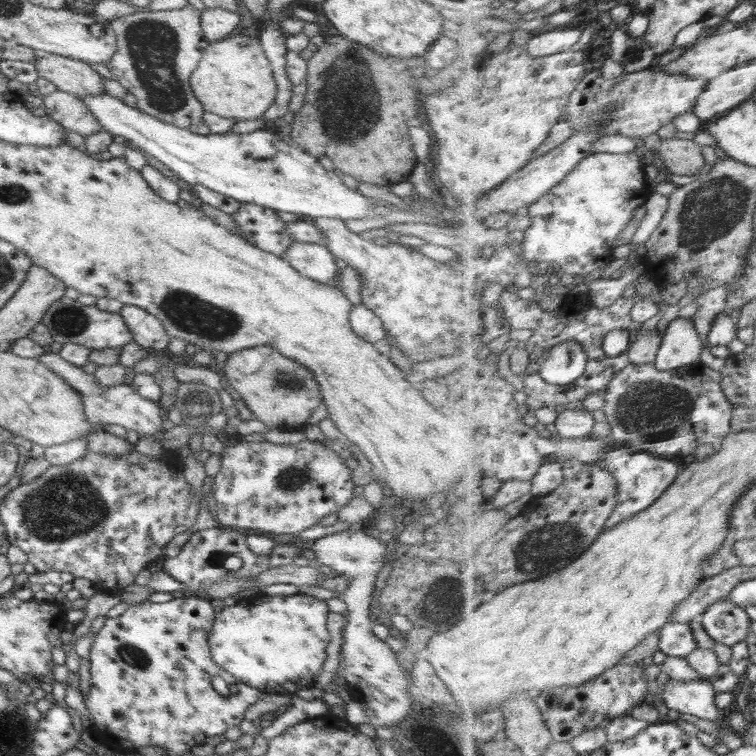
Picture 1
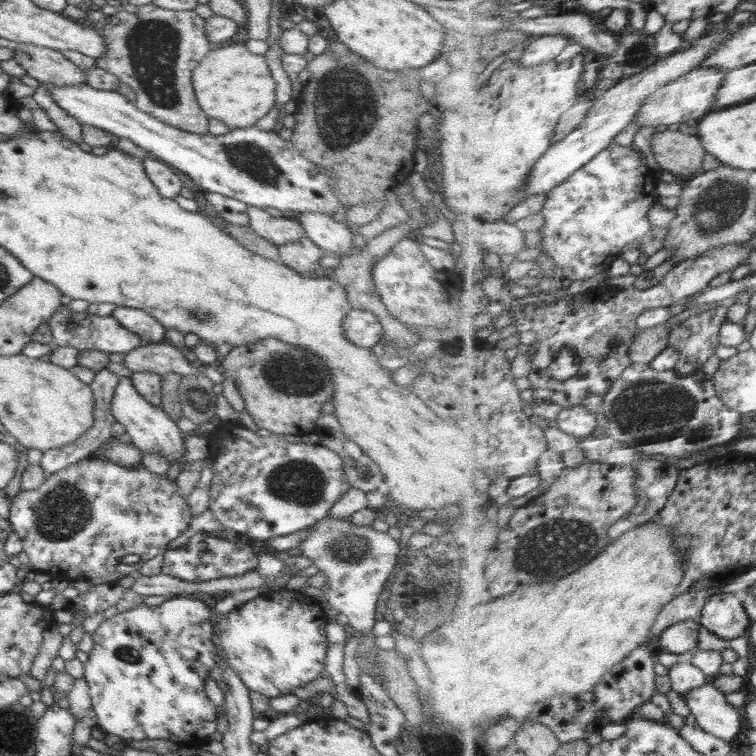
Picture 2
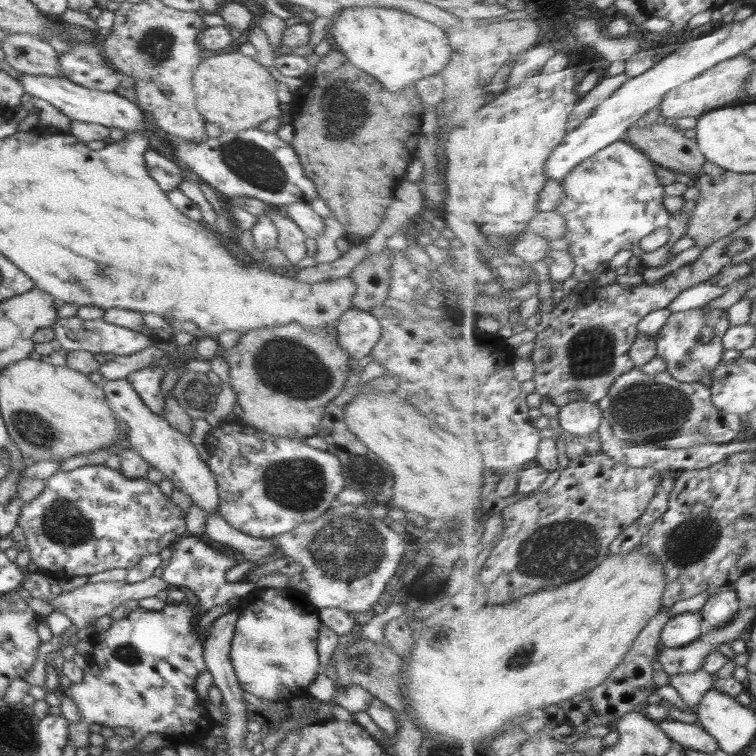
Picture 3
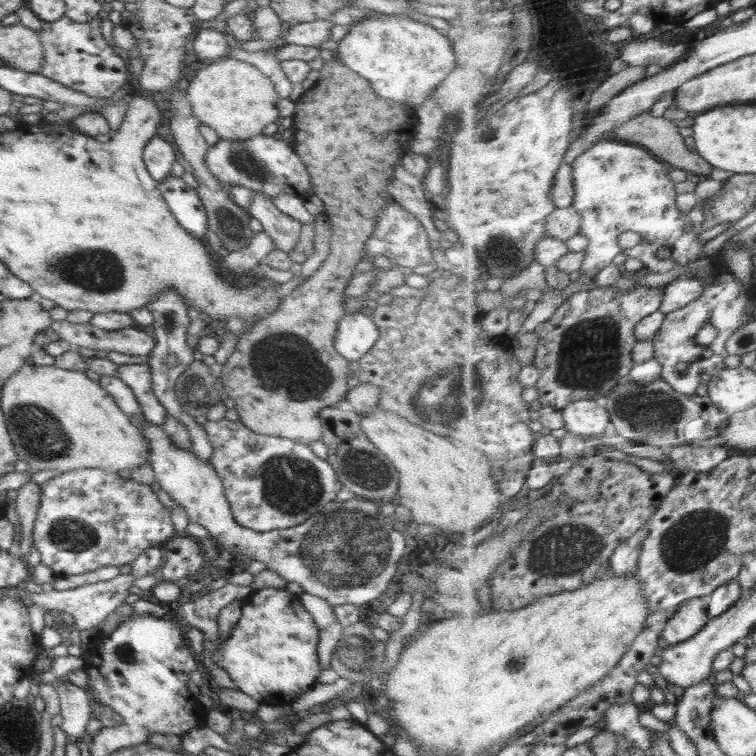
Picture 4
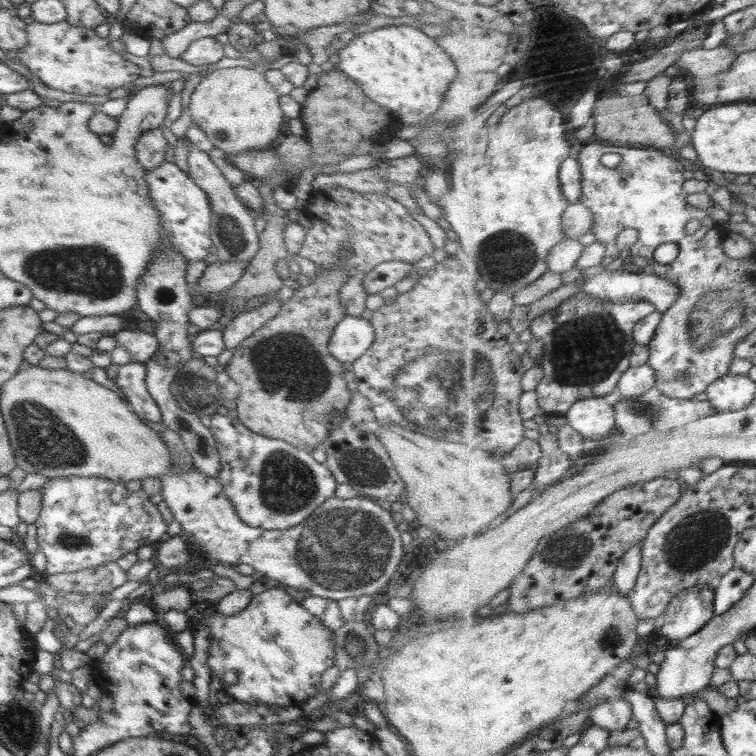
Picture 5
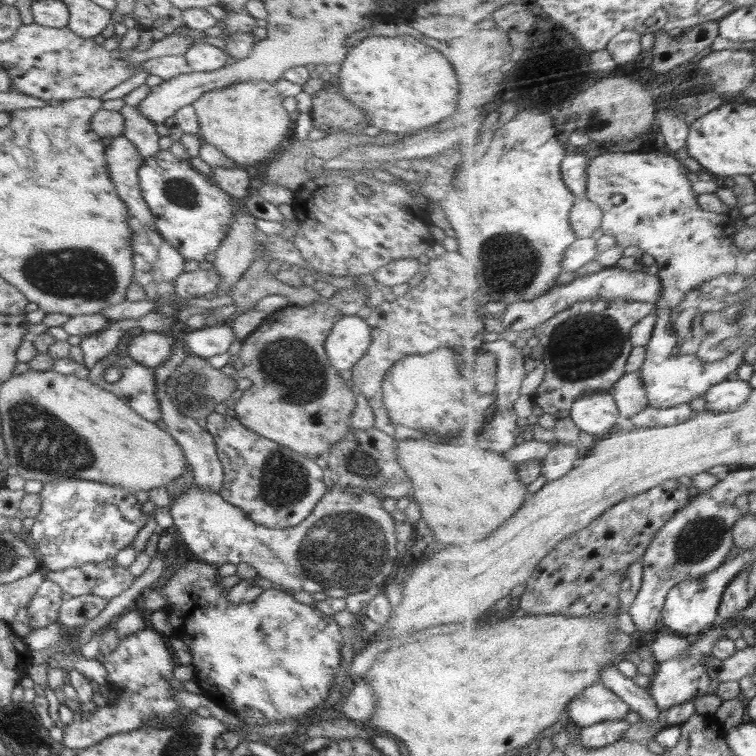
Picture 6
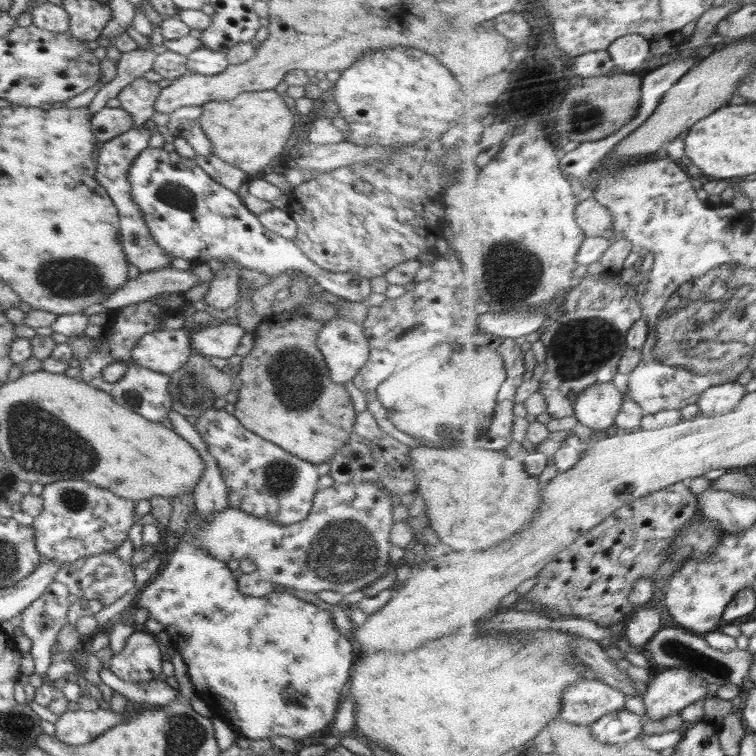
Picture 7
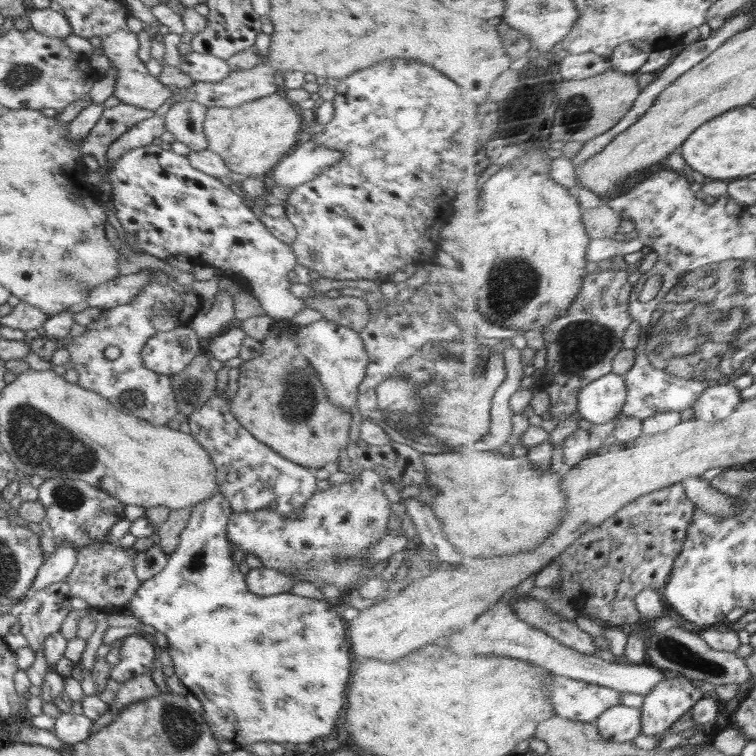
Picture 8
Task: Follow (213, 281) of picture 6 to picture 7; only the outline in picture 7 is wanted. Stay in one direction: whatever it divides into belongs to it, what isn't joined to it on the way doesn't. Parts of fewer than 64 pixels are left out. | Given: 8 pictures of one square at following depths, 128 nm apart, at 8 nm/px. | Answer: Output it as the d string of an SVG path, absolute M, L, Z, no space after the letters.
M170 267L141 272L136 278L128 278L116 291L108 293L101 303L109 309L119 309L138 304L162 293L182 293L200 284L196 272Z

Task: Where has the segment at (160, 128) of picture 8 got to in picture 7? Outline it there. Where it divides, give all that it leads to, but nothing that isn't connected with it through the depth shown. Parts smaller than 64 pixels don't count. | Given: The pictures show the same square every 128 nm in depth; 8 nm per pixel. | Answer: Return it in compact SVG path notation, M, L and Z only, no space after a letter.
M132 127L130 130L119 134L118 136L108 140L102 144L99 150L96 163L96 180L102 186L108 196L112 198L114 206L119 212L119 226L121 233L122 250L125 258L134 266L137 266L140 272L158 270L172 266L172 256L168 256L152 238L140 208L134 204L132 196L130 196L130 180L128 180L128 169L130 163L134 161L134 157L142 152L148 146L148 140L155 134L150 127L142 127L136 129Z

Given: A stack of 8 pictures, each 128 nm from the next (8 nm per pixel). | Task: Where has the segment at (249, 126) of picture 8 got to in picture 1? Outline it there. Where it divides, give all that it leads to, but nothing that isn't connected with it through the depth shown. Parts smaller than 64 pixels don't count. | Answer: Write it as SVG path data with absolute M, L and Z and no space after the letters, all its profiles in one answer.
M231 34L226 39L210 42L189 81L194 96L206 112L234 118L237 122L260 119L273 104L277 93L274 72L259 40L245 34Z

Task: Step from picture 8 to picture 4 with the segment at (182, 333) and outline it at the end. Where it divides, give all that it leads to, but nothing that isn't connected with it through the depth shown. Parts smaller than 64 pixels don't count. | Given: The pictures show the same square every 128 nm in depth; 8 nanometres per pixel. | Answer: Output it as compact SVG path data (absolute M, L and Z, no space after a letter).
M68 320L53 321L50 328L59 338L74 348L84 347L93 350L115 350L130 356L148 356L154 348L154 338L136 327L120 330L102 330L89 323L72 324Z

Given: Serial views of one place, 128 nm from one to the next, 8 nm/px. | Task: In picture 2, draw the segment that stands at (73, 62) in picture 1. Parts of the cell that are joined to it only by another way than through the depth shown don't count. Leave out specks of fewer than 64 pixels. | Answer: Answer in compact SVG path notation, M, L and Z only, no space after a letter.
M14 43L10 48L13 51L13 59L26 70L28 76L36 78L40 83L52 83L60 87L78 86L86 83L84 72L82 72L81 68L72 63L72 61L67 60L62 52L58 50L22 43Z

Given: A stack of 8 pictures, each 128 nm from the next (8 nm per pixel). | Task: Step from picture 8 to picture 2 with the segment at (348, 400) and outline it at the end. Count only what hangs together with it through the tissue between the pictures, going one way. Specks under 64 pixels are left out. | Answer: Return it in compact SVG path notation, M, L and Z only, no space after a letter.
M350 309L342 321L344 336L358 348L371 349L383 338L383 328L378 317L370 311Z

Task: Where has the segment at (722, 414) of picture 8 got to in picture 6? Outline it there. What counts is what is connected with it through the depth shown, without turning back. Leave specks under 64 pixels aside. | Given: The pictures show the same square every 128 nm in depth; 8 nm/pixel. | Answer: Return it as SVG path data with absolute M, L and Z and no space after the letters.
M736 377L714 386L706 395L706 410L716 413L738 411L753 395L755 389Z

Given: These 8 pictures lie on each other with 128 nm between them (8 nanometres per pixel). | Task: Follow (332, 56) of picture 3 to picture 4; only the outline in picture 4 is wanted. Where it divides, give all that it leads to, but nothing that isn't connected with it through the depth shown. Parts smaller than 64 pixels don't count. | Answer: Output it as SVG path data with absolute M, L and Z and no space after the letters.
M336 56L324 62L319 73L316 84L294 101L292 131L296 141L295 152L311 178L312 194L324 202L324 213L332 222L330 254L318 270L281 300L276 311L262 317L238 337L236 348L223 364L219 381L223 396L234 400L240 423L251 432L286 437L306 445L322 438L319 413L324 408L344 404L347 399L350 362L334 348L339 320L346 313L344 290L356 273L356 264L363 258L366 241L374 233L374 214L392 202L392 198L383 192L383 183L409 150L418 126L418 118L410 108L378 98L371 84L344 66Z

